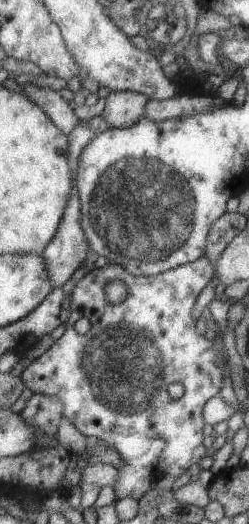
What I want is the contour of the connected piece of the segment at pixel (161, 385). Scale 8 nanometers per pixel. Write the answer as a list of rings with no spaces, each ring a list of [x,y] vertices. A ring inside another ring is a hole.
[[[207,256],[201,257],[186,265],[169,269],[161,274],[154,273],[152,276],[140,276],[136,277],[132,275],[126,268],[123,268],[120,264],[108,264],[102,268],[93,268],[82,279],[75,283],[75,288],[72,293],[72,305],[70,308],[70,317],[65,321],[66,330],[63,335],[54,341],[50,348],[43,353],[40,357],[36,358],[29,367],[23,372],[24,381],[29,389],[34,391],[35,394],[42,395],[56,395],[58,399],[61,399],[62,405],[64,405],[63,416],[82,433],[91,439],[96,439],[102,442],[107,447],[113,447],[118,451],[122,461],[124,461],[124,467],[118,470],[118,481],[114,483],[114,491],[116,493],[117,500],[124,497],[133,497],[139,500],[148,490],[152,488],[152,483],[158,480],[166,473],[172,475],[182,475],[186,469],[200,463],[200,460],[206,455],[210,454],[210,451],[204,447],[204,433],[202,428],[205,424],[203,416],[204,405],[209,399],[212,399],[215,395],[219,395],[220,389],[224,379],[230,377],[230,367],[228,364],[228,354],[224,347],[220,351],[214,349],[214,340],[208,340],[204,336],[198,333],[196,328],[196,319],[192,315],[194,310],[194,303],[198,294],[212,281],[214,277],[215,266],[210,263],[210,259]],[[110,281],[120,281],[126,283],[128,287],[128,295],[126,301],[121,301],[118,305],[112,305],[106,301],[106,293],[104,293],[104,287],[106,283]]]

